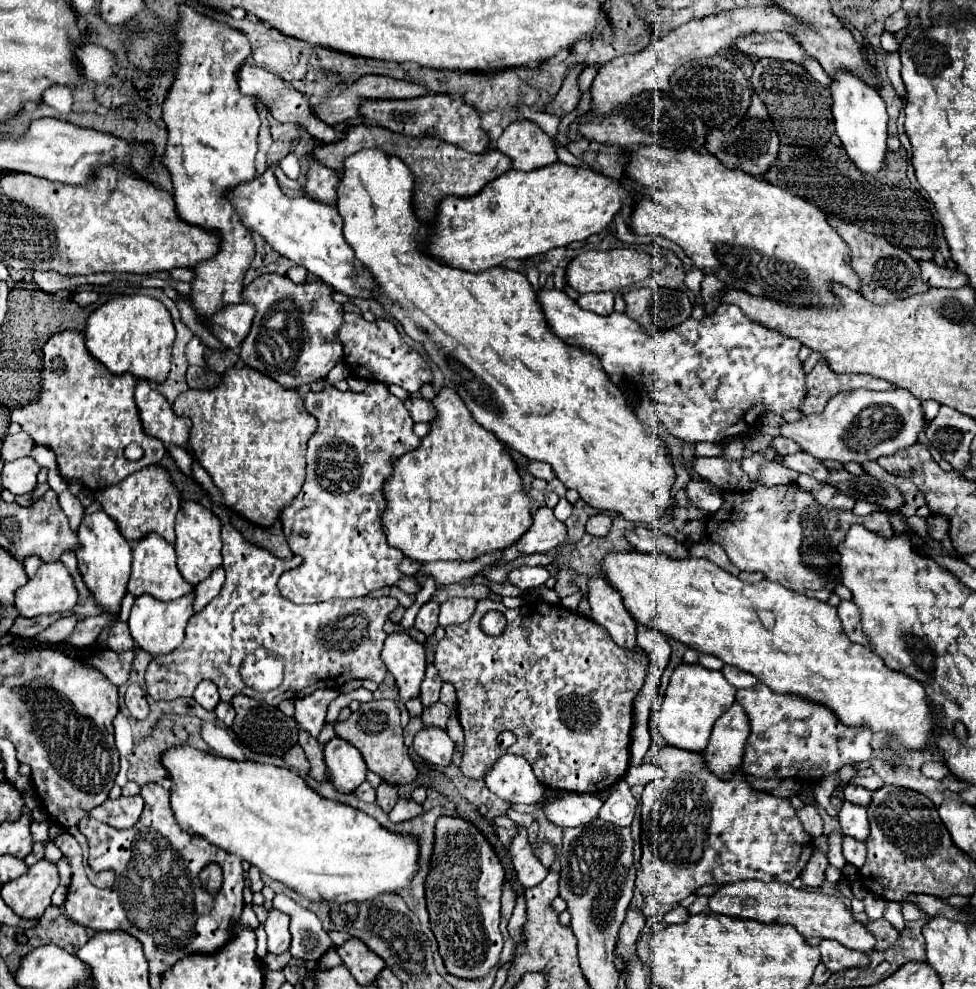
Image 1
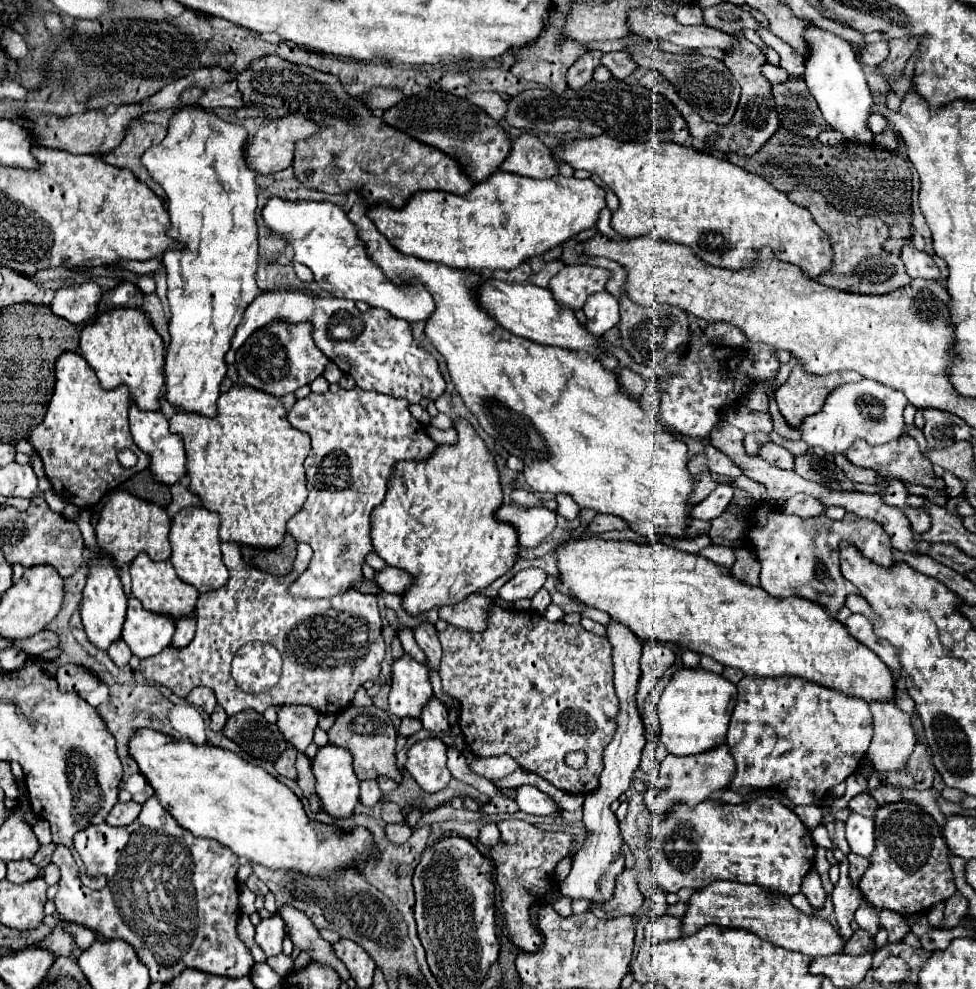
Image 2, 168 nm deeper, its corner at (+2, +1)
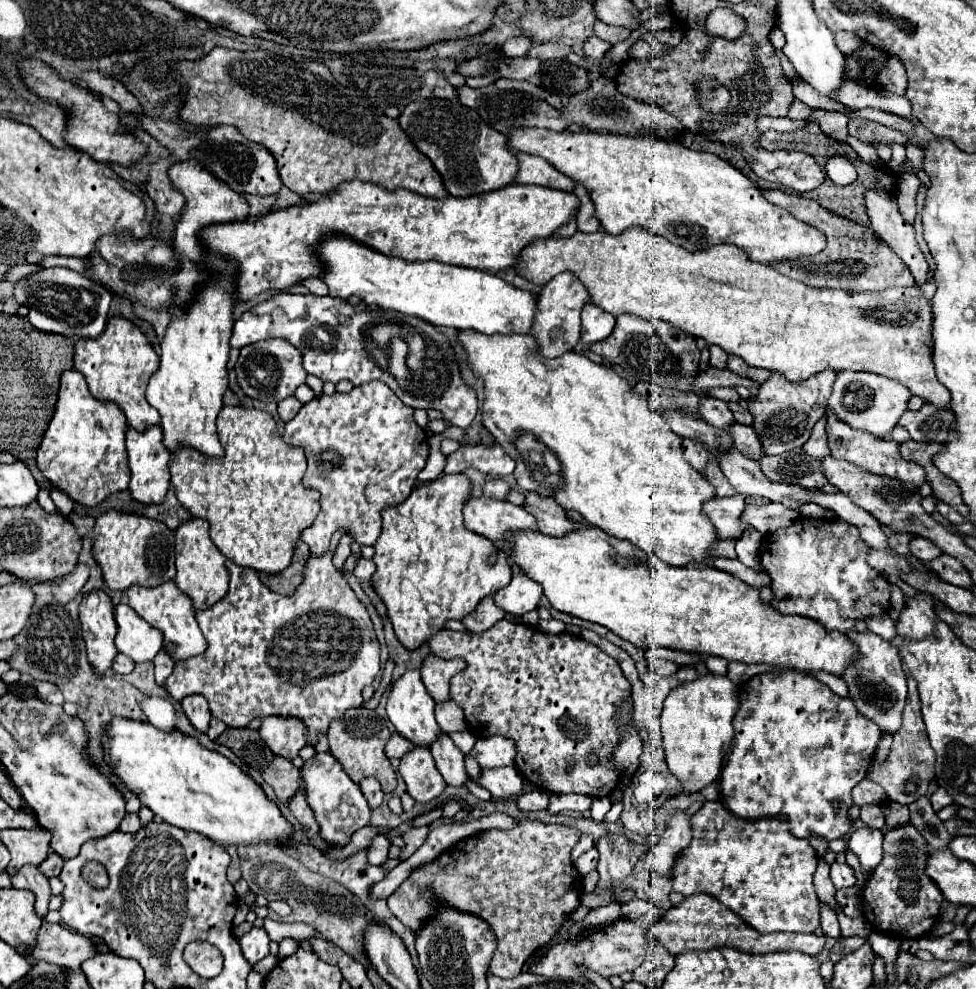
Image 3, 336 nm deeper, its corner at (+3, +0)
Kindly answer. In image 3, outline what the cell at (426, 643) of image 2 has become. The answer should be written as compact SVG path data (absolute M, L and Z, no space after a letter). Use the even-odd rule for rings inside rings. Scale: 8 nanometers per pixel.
M429 654L423 660L421 678L423 678L423 682L435 702L449 700L449 680L451 680L451 676L455 676L463 668L465 668L463 660L447 662L443 658L437 658L435 654Z

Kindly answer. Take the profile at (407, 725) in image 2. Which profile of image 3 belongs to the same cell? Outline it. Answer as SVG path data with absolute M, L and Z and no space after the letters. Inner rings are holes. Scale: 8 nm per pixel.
M393 734L391 736L391 740L387 742L387 746L385 746L385 754L389 756L389 758L401 758L403 754L407 754L407 752L411 752L415 746L409 746L409 742L405 742L405 738L401 738L401 734Z

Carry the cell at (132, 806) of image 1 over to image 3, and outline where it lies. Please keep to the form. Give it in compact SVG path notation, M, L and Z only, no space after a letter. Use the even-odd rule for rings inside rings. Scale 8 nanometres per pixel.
M125 814L125 818L119 824L121 832L135 832L139 828L141 828L141 820L139 820L137 814Z

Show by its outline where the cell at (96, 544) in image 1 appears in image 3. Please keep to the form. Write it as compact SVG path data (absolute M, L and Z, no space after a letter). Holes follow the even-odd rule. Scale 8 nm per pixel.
M91 590L89 594L85 594L85 598L81 600L81 606L79 606L79 622L81 622L81 630L83 630L83 640L85 640L85 646L87 646L87 656L89 656L89 662L91 666L95 668L95 674L105 674L111 664L113 664L113 658L117 654L117 648L115 648L115 634L117 634L117 622L113 618L113 600L111 596L107 596L103 590Z

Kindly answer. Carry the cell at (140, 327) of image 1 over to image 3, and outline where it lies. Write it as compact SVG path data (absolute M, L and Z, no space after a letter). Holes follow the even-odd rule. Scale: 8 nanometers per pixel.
M121 316L109 318L101 336L77 340L73 362L75 368L87 378L91 394L99 400L117 402L125 412L129 426L135 430L145 430L151 424L159 424L161 414L157 414L157 410L151 408L145 398L147 382L159 368L159 356L147 342L145 334L133 322Z

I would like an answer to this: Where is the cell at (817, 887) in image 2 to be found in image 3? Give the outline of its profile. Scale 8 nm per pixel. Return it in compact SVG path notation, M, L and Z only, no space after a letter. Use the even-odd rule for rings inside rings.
M821 902L821 928L827 936L833 936L833 938L839 938L839 922L837 922L837 914L831 906L823 904Z

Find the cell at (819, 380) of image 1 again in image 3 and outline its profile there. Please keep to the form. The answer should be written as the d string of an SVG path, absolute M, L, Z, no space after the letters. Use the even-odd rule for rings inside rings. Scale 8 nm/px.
M823 370L821 374L813 374L803 382L791 382L783 374L771 374L769 380L763 382L761 390L749 402L749 412L755 418L753 426L757 434L761 434L767 454L783 454L801 448L809 440L815 422L825 414L825 402L831 396L835 378L835 370Z

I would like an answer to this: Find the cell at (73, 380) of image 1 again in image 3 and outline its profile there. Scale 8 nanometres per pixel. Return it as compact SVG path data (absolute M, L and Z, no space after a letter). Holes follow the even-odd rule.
M67 370L61 376L55 414L37 448L37 466L41 474L73 502L97 506L103 498L129 486L129 460L125 458L127 422L115 402L91 398L85 376L79 370Z

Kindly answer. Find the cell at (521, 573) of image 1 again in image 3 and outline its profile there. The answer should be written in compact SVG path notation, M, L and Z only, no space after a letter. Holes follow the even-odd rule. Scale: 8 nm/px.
M515 574L511 582L495 592L495 602L499 608L513 616L523 616L529 610L535 610L539 606L539 600L543 596L541 584L529 580L527 574Z

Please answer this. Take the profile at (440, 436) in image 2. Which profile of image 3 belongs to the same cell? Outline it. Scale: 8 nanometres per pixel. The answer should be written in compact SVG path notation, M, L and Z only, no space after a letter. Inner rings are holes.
M463 444L463 446L459 446L459 450L449 454L443 473L461 472L465 468L477 468L485 474L505 476L505 474L513 474L515 462L513 462L513 458L509 458L509 454L505 454L505 450L499 444L495 444L495 446Z

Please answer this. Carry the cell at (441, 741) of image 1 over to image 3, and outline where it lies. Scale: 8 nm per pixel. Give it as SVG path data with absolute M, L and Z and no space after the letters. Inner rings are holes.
M415 746L401 758L399 772L407 784L407 792L417 802L431 802L445 788L445 780L441 778L441 774L437 774L431 750L425 750L421 746Z

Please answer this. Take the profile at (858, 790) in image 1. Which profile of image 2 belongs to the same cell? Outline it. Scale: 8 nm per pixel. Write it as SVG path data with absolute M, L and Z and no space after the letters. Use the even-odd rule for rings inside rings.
M860 793L860 795L856 795L856 797L850 801L850 809L852 809L854 813L864 815L864 817L874 817L874 813L876 813L876 809L878 809L878 803L876 803L876 799L870 797L868 793Z

